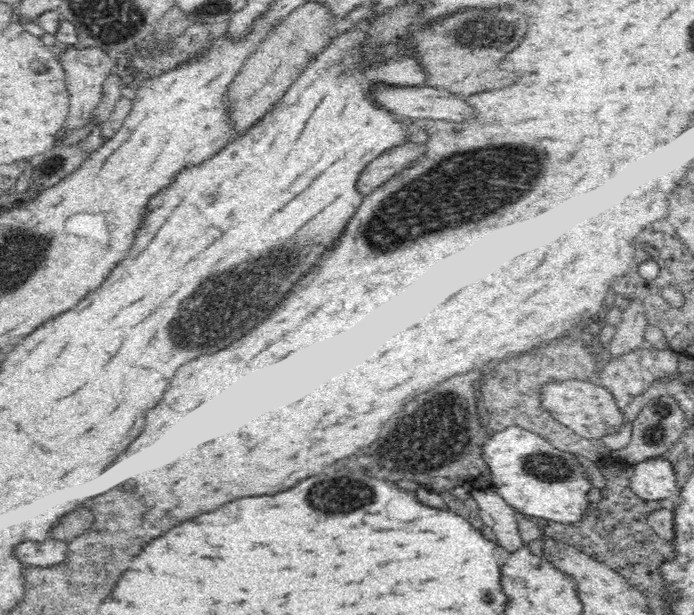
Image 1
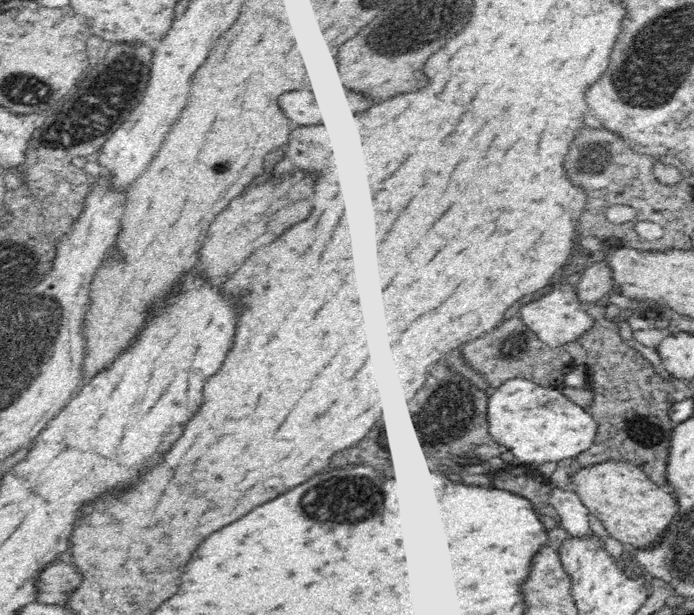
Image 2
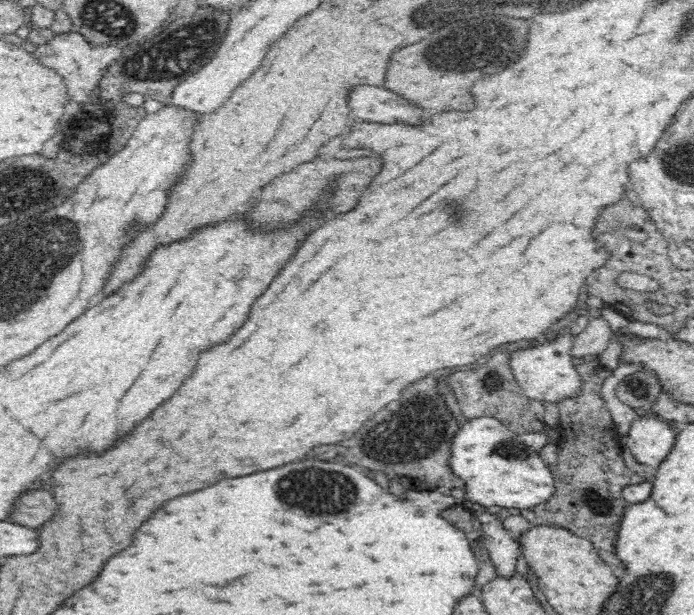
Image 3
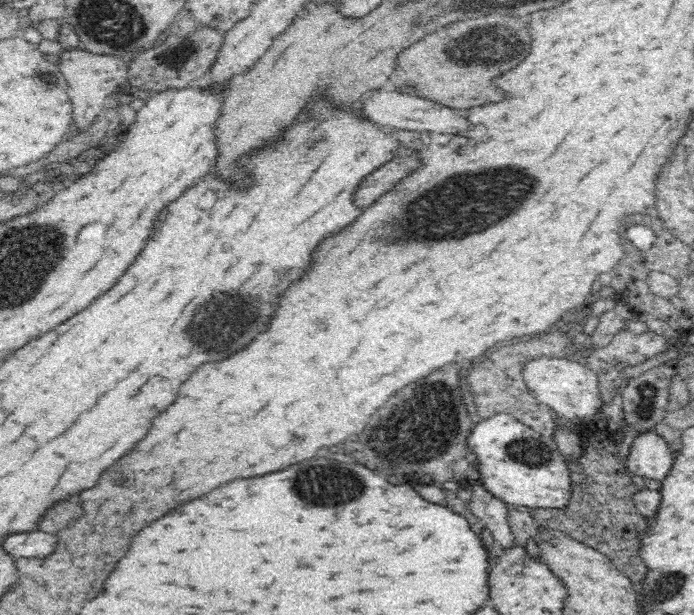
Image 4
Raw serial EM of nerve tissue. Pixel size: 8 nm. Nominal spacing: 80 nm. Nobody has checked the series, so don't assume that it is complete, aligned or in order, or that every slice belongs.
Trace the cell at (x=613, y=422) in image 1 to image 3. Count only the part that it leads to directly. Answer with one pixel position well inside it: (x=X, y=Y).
(x=546, y=373)

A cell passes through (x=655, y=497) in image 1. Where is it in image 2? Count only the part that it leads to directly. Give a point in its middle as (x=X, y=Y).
(x=685, y=356)

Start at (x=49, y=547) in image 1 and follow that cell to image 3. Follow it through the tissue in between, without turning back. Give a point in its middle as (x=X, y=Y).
(x=6, y=539)

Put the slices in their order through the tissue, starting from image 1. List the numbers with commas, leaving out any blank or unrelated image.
1, 4, 3, 2

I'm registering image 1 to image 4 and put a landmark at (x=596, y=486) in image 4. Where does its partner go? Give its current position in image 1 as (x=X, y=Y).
(x=604, y=500)

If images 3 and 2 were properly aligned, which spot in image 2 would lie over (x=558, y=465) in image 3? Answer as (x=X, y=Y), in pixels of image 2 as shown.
(x=602, y=406)

